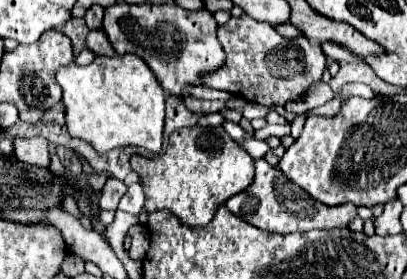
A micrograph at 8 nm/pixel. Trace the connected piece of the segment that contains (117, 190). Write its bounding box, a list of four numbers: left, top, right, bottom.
[99,178,127,210]

